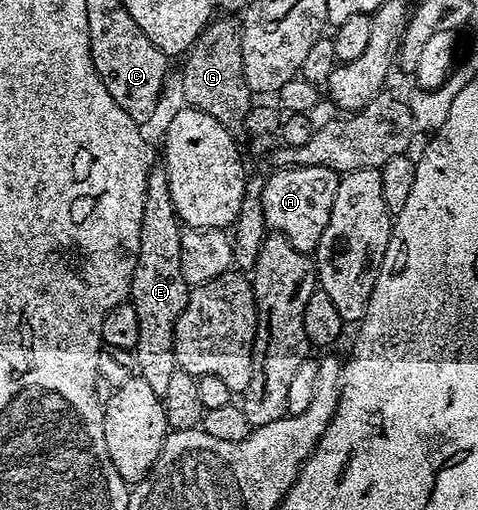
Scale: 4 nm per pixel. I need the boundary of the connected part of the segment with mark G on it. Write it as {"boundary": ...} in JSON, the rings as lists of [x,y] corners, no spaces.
{"boundary":[[[215,18],[198,38],[186,61],[182,67],[185,102],[197,111],[208,113],[208,117],[216,117],[220,125],[231,129],[241,128],[252,106],[252,92],[244,77],[242,33],[239,24],[235,20],[233,23],[230,19]]]}

